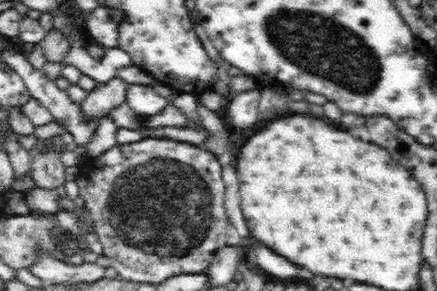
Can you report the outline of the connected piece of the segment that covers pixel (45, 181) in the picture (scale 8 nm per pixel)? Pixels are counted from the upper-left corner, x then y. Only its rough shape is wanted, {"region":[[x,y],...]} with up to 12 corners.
{"region":[[49,149],[32,154],[29,176],[36,188],[64,184],[65,166]]}

